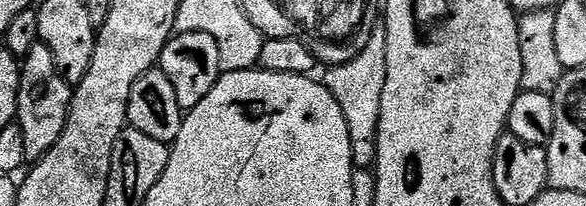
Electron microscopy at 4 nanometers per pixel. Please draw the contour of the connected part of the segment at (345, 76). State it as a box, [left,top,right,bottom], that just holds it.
[322,24,387,168]

